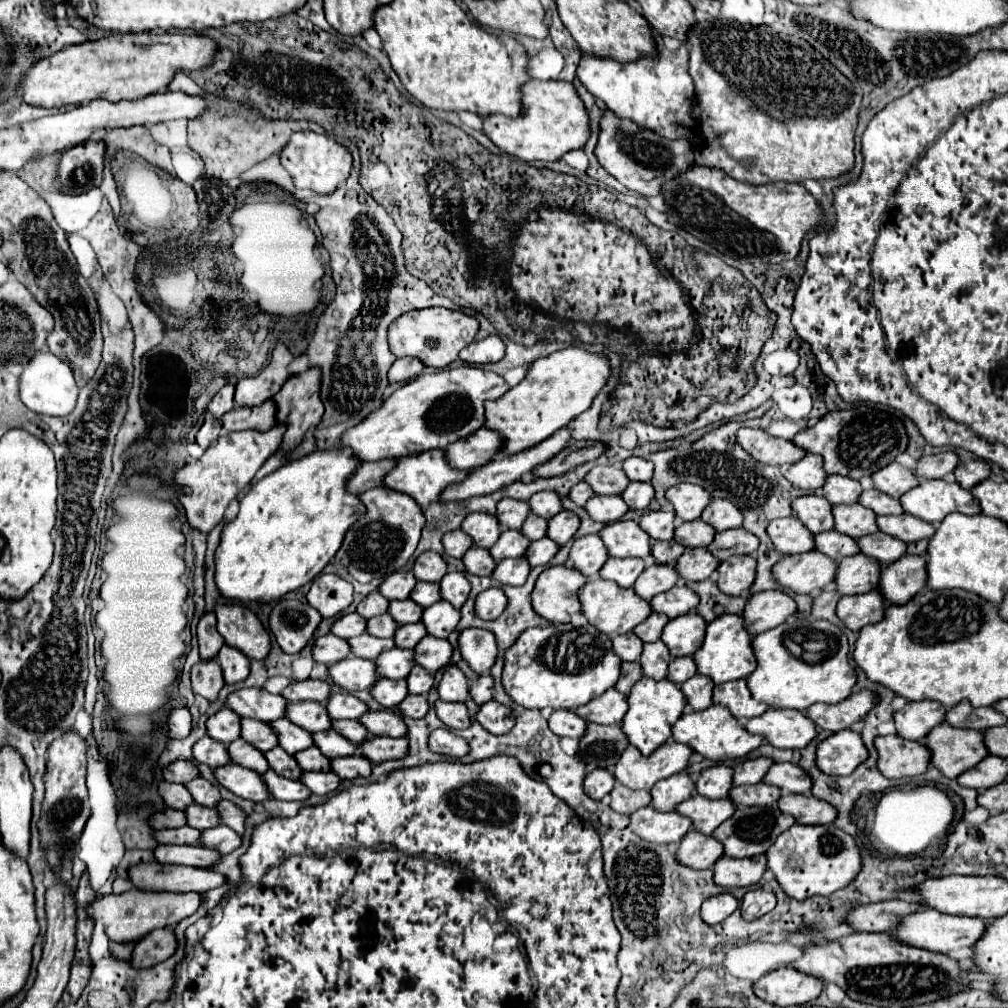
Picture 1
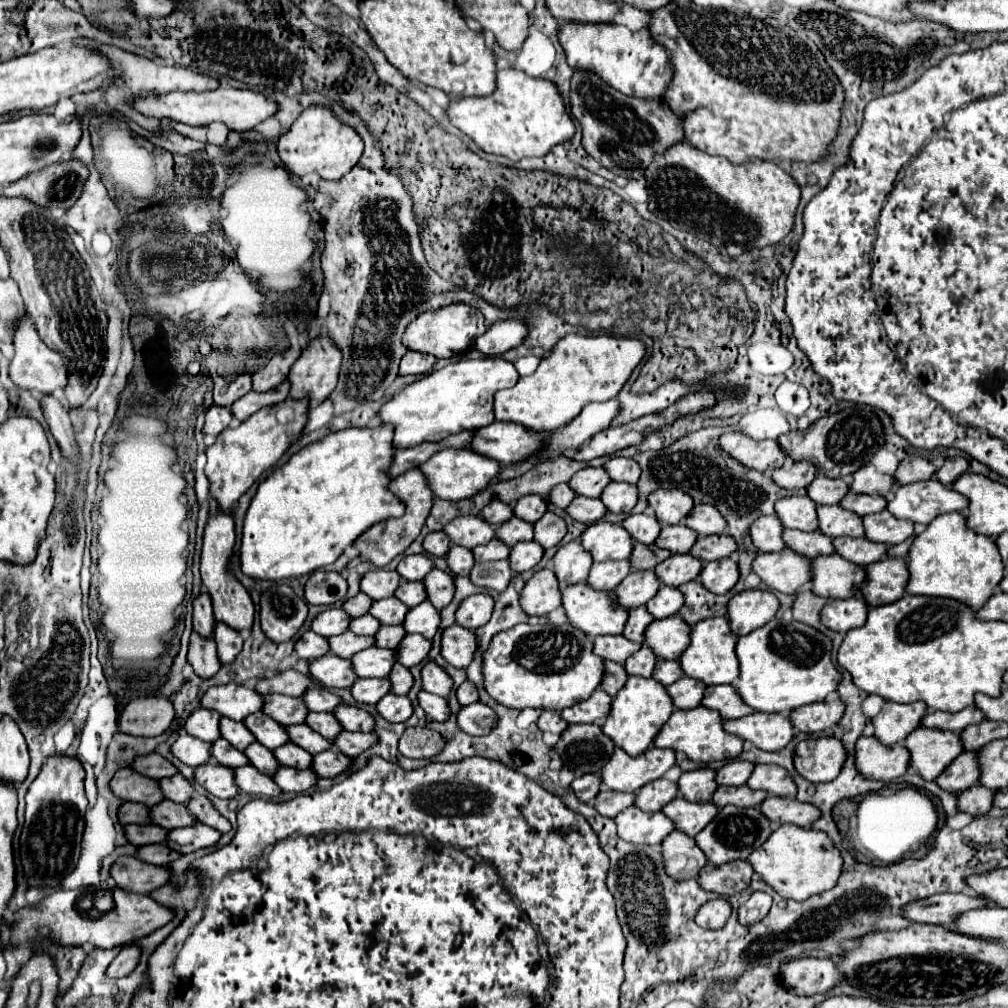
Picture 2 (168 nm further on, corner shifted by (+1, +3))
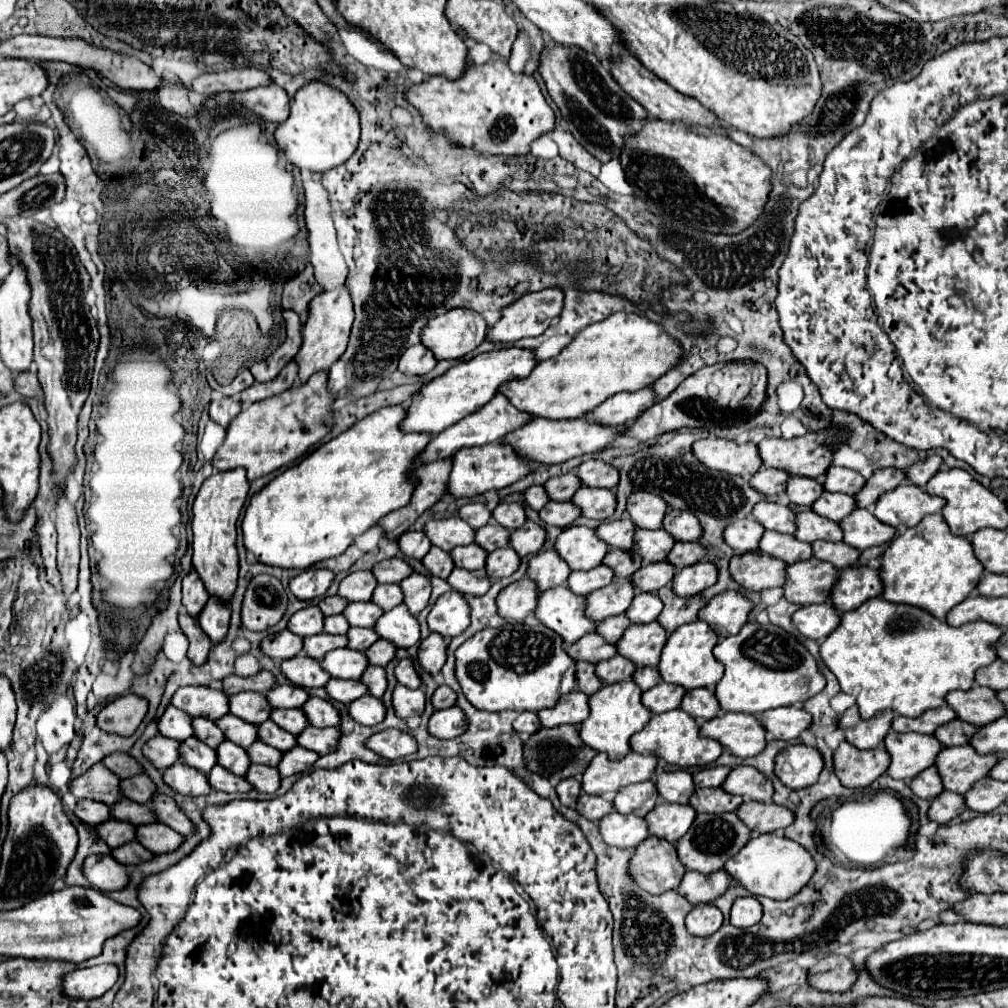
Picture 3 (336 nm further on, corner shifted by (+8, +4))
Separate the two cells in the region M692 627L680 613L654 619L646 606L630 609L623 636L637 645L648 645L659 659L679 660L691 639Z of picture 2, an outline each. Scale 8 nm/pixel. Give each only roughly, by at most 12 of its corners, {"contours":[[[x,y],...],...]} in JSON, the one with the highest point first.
{"contours":[[[646,606],[630,609],[623,636],[645,645],[655,619]],[[680,613],[655,619],[645,645],[659,659],[679,660],[692,627]]]}

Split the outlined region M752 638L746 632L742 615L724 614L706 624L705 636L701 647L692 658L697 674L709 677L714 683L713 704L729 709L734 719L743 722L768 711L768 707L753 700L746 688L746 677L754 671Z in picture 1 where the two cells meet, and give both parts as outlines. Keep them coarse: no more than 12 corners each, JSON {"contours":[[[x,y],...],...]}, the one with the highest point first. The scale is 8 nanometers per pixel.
{"contours":[[[742,615],[706,624],[692,658],[714,686],[754,671]],[[746,679],[714,686],[713,704],[743,722],[768,711]]]}

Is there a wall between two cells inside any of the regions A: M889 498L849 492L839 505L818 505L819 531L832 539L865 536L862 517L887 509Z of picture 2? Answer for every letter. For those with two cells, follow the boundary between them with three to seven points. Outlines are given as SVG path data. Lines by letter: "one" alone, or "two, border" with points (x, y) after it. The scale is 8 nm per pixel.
A: two, border (838, 505), (845, 509), (850, 509), (861, 517)

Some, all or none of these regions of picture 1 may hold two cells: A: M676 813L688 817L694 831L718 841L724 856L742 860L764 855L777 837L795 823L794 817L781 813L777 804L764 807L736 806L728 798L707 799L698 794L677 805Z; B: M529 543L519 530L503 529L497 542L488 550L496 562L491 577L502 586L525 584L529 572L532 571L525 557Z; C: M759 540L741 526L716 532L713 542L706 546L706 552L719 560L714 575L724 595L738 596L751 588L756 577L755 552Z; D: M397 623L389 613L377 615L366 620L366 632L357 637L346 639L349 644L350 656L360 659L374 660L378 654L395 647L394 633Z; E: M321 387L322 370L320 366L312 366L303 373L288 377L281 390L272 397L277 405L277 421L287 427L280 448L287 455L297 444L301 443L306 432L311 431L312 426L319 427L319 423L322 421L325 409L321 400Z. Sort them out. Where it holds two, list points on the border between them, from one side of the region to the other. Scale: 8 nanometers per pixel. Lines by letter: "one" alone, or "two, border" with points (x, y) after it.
A: two, border (736, 806), (732, 813), (710, 836)
B: two, border (524, 556), (505, 557), (495, 561)
C: two, border (754, 555), (731, 555), (720, 562)
D: two, border (365, 632), (378, 637), (391, 638)
E: one

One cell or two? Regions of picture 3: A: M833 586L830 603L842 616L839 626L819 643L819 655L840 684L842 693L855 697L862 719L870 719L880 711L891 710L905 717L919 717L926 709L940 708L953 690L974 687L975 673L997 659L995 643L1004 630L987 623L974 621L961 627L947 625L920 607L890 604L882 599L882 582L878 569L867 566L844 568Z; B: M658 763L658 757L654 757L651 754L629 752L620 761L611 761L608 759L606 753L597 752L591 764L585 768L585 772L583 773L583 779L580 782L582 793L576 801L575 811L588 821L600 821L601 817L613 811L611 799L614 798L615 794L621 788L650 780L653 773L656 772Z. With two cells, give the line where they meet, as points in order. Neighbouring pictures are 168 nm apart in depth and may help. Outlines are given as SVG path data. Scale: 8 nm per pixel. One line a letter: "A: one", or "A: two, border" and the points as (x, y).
A: two, border (881, 598), (873, 596), (855, 608), (845, 610), (840, 614)
B: two, border (582, 792), (596, 795), (610, 799)

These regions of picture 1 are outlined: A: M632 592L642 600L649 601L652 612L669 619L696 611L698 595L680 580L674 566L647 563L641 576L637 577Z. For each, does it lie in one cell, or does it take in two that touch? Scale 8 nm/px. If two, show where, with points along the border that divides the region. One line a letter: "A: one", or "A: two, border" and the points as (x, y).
A: two, border (680, 581), (666, 590), (655, 594), (648, 600)

